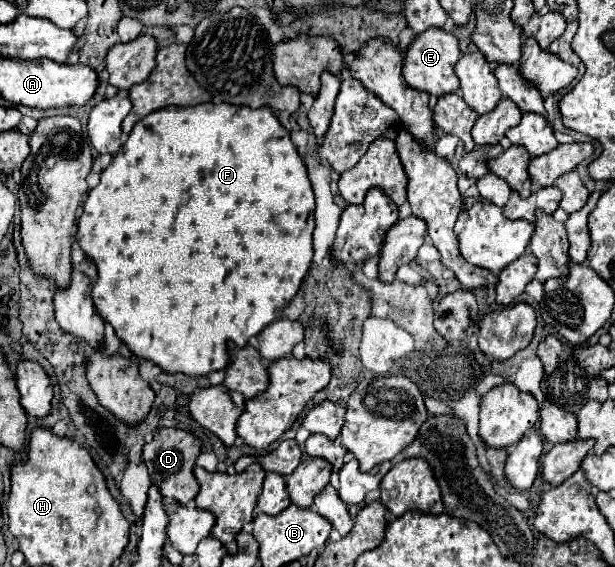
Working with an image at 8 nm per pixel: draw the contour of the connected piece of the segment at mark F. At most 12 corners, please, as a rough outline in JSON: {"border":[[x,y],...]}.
{"border":[[269,107],[159,109],[89,191],[97,315],[229,365],[313,259]]}

